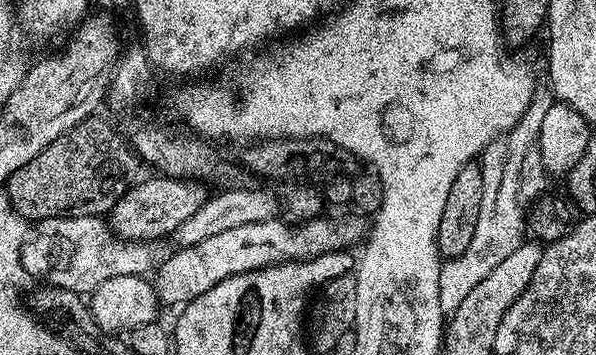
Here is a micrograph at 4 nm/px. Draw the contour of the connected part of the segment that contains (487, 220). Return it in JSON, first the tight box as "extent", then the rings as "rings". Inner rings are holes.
{"extent":[439,93,553,312],"rings":[[[536,93],[531,99],[529,108],[521,120],[508,134],[501,134],[494,142],[487,145],[481,155],[483,167],[483,191],[481,192],[481,216],[477,216],[477,229],[473,231],[473,241],[461,256],[444,261],[439,267],[439,295],[441,308],[445,312],[452,312],[501,264],[501,260],[513,256],[517,248],[525,241],[525,214],[519,211],[521,201],[518,194],[518,176],[525,154],[539,141],[541,120],[545,120],[545,112],[553,102],[546,93]]]}

